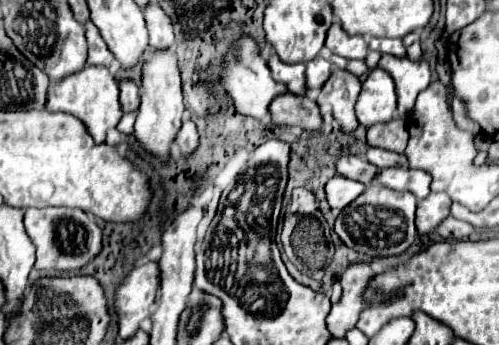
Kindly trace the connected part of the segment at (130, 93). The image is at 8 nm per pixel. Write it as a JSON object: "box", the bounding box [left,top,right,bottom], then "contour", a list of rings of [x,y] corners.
{"box":[120,80,140,112],"contour":[[[132,80],[120,82],[120,104],[124,112],[136,112],[140,106],[140,88]]]}

